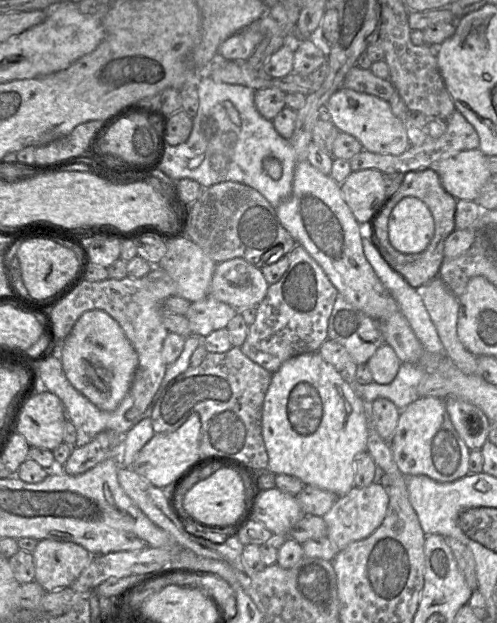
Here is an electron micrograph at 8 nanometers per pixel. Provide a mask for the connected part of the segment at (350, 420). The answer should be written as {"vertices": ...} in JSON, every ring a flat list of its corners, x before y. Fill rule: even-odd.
{"vertices":[[319,352,290,358,272,374,262,407,262,437,268,454,268,470,275,475,297,477,304,485,345,495,354,487,355,459,367,451,370,419,365,414,365,401]]}

